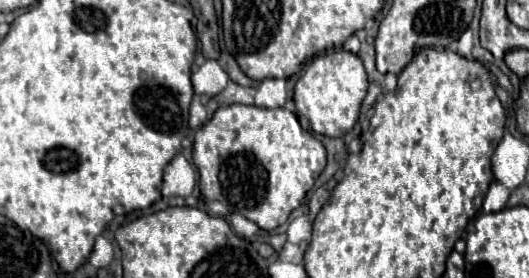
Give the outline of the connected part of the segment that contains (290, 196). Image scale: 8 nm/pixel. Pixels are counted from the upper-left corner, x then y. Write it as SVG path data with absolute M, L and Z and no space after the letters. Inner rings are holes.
M230 104L220 106L214 116L196 132L194 138L194 164L200 172L200 192L206 200L222 202L228 212L242 214L258 224L262 230L274 230L284 224L292 210L296 210L316 178L326 166L326 150L310 132L306 132L296 114L284 108L260 108Z

